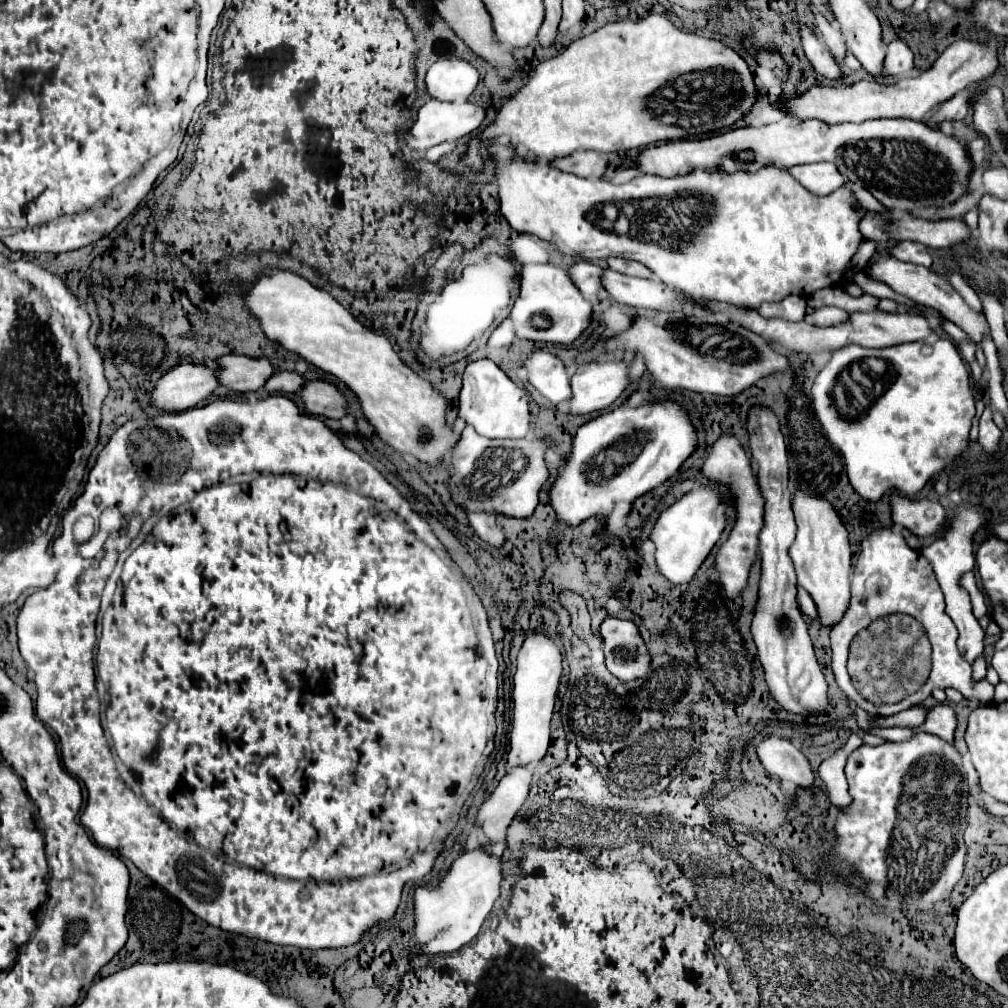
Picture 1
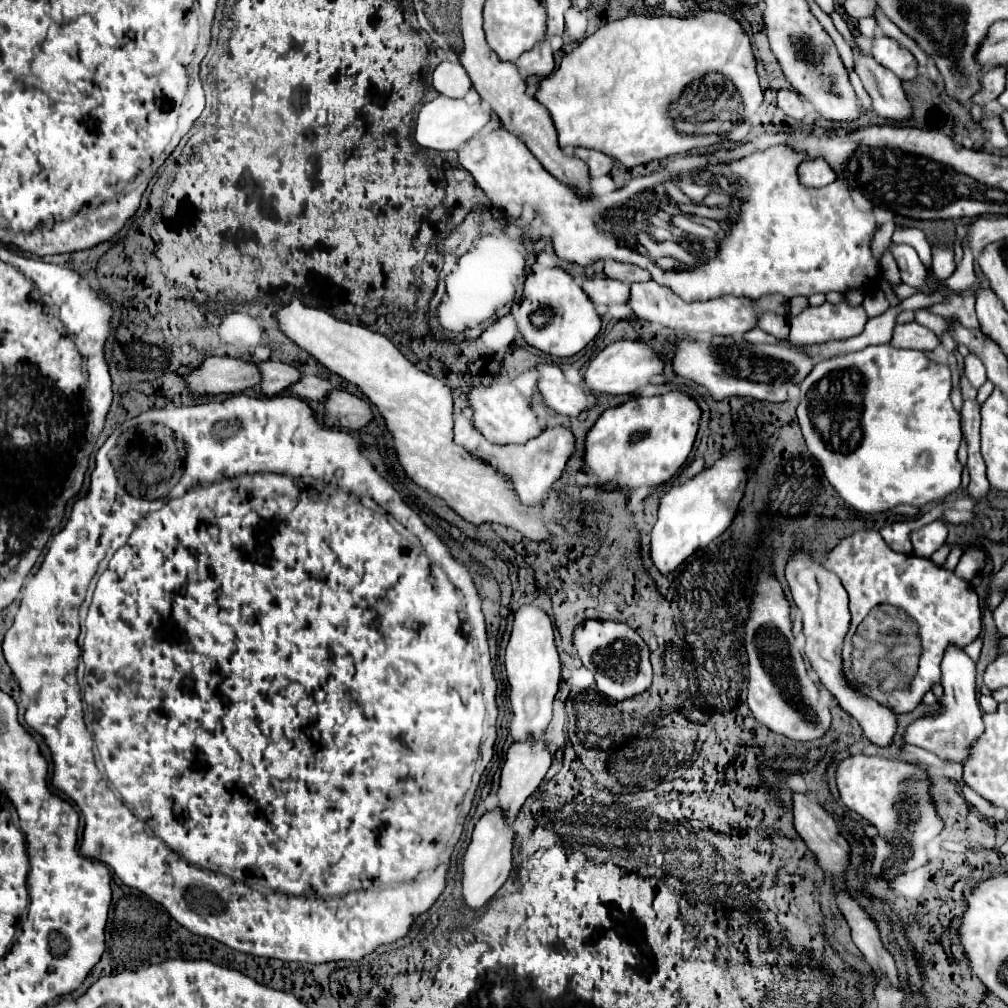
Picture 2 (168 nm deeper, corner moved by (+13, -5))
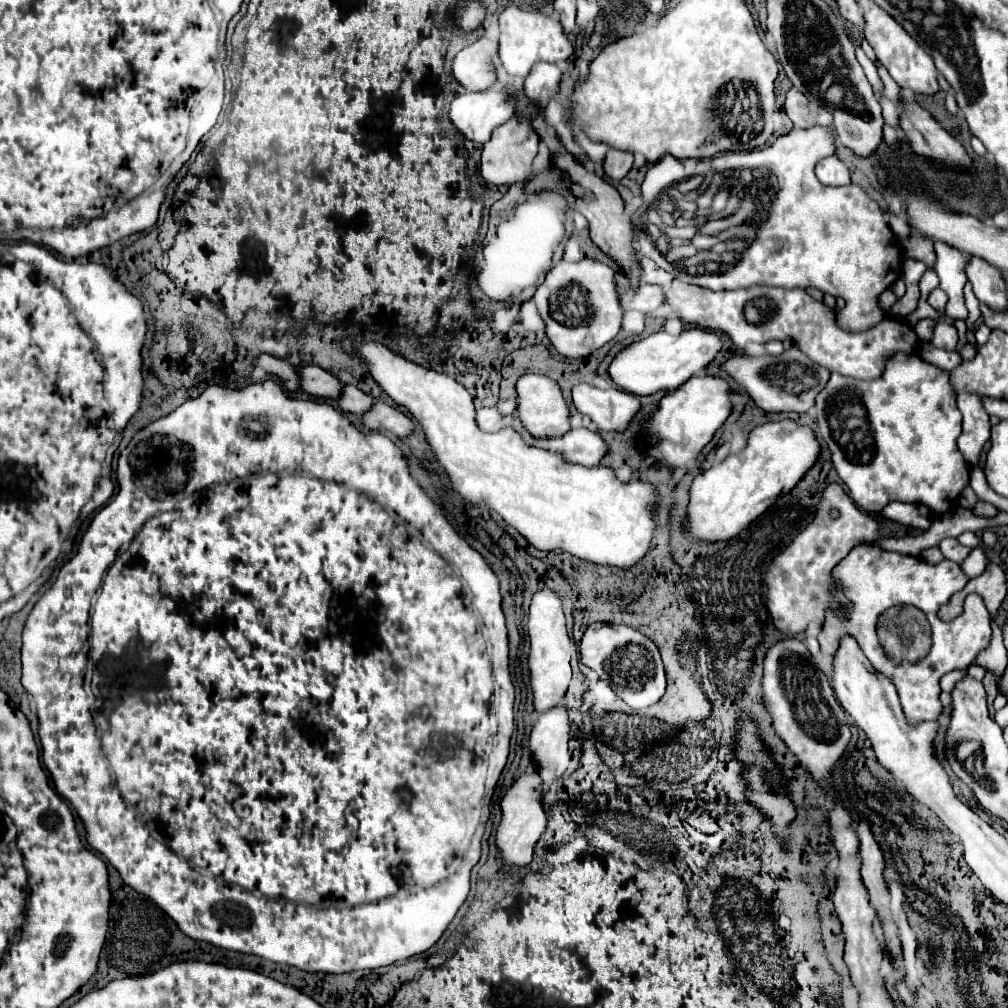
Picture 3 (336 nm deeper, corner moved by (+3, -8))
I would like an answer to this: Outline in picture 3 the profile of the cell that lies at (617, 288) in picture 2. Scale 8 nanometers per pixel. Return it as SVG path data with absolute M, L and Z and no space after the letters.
M640 285L630 289L626 295L620 297L620 307L624 311L638 307L642 313L650 313L662 307L662 287L658 285Z

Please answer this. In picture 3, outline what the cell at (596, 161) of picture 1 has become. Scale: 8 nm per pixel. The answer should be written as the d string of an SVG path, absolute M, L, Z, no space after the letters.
M610 149L606 153L606 159L604 159L604 173L606 173L606 177L620 181L622 177L628 175L628 171L632 169L632 163L634 163L632 153Z

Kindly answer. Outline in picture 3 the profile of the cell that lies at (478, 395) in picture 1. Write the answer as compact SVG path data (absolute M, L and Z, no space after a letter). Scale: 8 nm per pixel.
M524 373L516 381L516 417L522 421L524 429L532 437L562 437L570 425L568 425L568 403L564 401L560 387L556 381L544 377L544 375L534 375L534 373Z

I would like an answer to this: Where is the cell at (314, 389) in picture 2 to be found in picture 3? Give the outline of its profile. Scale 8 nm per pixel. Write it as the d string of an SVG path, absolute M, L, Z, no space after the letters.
M342 385L342 393L338 397L338 407L342 411L350 411L350 413L364 413L366 409L370 409L370 401L372 397L362 393L360 389L352 387L352 385Z

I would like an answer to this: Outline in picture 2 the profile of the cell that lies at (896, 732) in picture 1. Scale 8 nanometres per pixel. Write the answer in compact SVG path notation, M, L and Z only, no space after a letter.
M950 648L942 660L942 688L944 696L940 700L942 712L930 718L918 718L906 730L906 742L918 748L924 748L936 754L940 760L954 760L964 764L970 754L970 746L980 738L984 732L980 704L976 700L976 666L960 648Z

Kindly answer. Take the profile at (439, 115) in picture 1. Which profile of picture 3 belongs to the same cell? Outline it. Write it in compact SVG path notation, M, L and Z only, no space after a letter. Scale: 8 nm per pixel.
M492 89L486 93L462 93L450 105L448 119L452 125L474 143L486 143L492 131L514 115L514 103L506 101L504 91Z

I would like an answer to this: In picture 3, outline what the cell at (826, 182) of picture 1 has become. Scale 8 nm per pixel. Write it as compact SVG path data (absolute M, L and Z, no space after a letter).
M826 157L822 159L818 165L816 165L816 177L822 185L848 185L850 183L850 175L848 175L848 169L846 165L836 157Z

